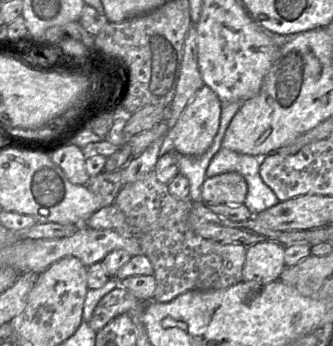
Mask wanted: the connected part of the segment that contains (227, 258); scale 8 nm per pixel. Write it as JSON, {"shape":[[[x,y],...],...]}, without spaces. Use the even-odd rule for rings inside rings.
{"shape":[[[154,170],[125,184],[114,204],[129,219],[129,223],[141,231],[139,242],[142,253],[152,263],[156,279],[154,301],[167,303],[187,291],[218,290],[242,282],[247,246],[223,244],[198,235],[188,220],[193,201],[173,197],[167,184],[157,179]]]}

